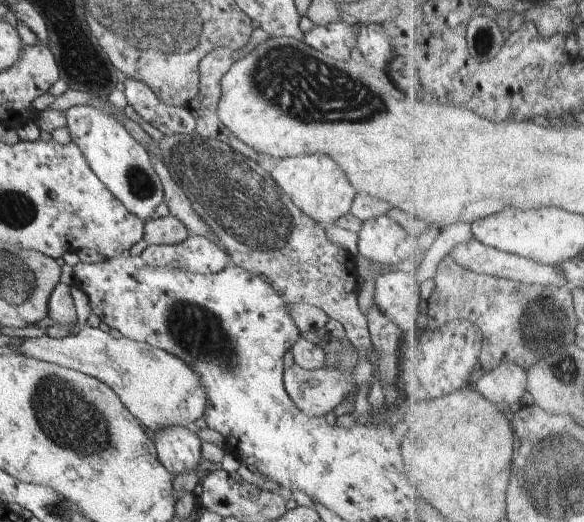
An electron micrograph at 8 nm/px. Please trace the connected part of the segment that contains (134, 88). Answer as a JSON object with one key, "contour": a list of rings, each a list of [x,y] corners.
{"contour":[[[125,78],[124,93],[128,104],[163,135],[196,133],[197,119],[188,107],[161,103],[143,81]]]}

